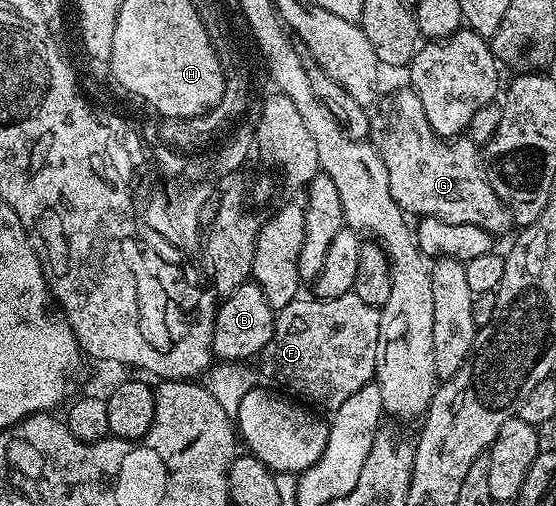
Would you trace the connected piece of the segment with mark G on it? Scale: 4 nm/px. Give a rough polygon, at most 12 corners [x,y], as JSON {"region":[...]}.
{"region":[[415,90],[369,136],[393,201],[441,223],[513,227],[476,148],[441,141]]}

